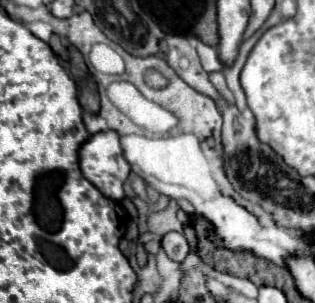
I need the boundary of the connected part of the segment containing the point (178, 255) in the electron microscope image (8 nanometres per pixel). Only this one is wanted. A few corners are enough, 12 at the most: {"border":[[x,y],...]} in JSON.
{"border":[[166,233],[162,249],[172,261],[184,261],[190,253],[182,233]]}

